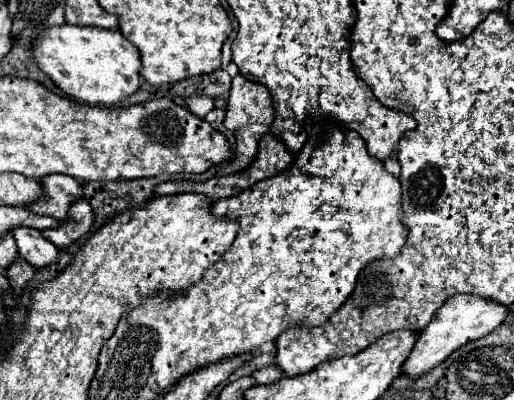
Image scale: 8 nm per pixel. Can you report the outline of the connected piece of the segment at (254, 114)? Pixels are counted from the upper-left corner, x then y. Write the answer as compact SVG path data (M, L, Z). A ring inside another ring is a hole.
M237 75L231 83L229 101L227 101L227 115L223 121L223 125L227 129L231 129L237 137L237 151L235 151L233 161L221 165L221 171L219 171L221 175L239 173L241 169L247 169L253 163L253 157L257 157L257 149L259 149L259 137L269 133L273 119L275 119L275 107L273 107L269 89L265 89L265 85L247 81L243 75Z

